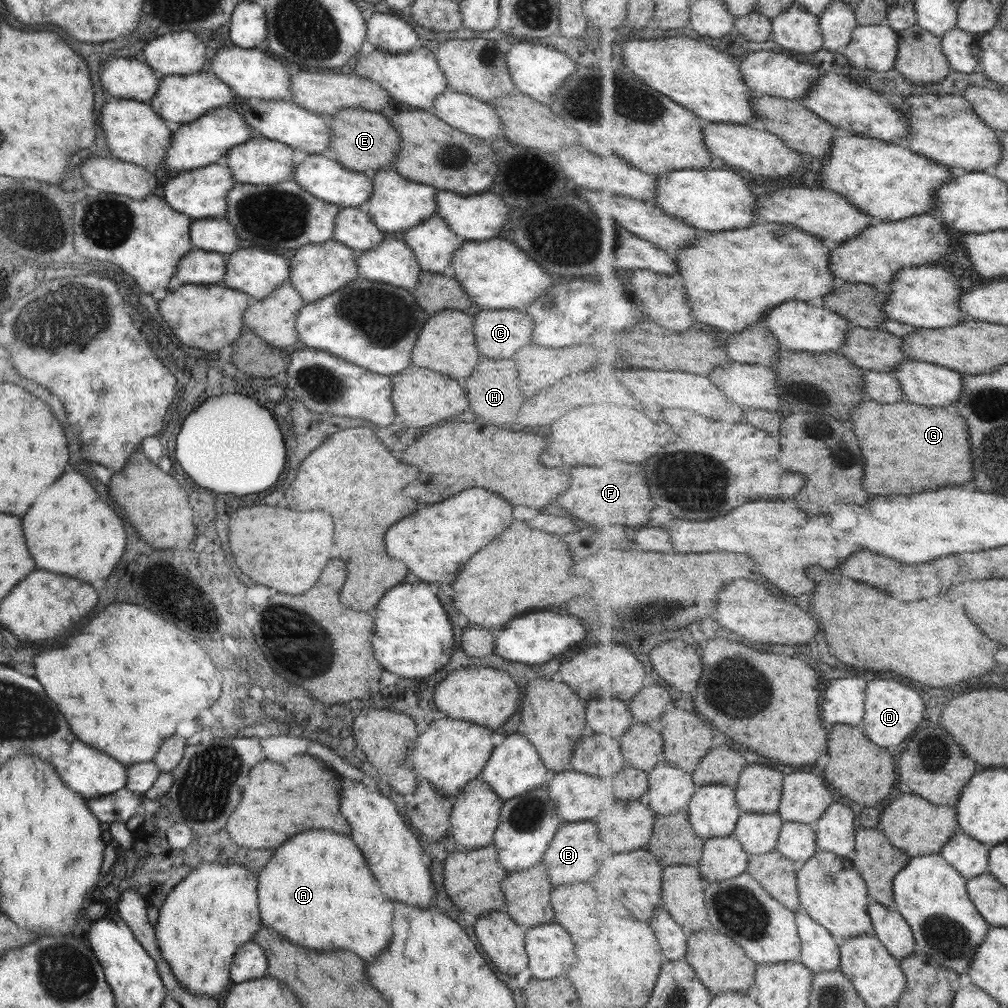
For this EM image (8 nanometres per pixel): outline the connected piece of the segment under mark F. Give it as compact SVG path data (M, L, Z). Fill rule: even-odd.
M615 462L599 468L577 466L571 472L571 486L557 498L557 502L567 508L579 520L595 524L627 524L645 526L651 520L655 502L651 500L651 490L645 480L645 470L637 464Z

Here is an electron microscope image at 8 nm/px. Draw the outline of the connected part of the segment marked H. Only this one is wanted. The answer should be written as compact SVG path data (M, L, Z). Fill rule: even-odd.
M482 358L470 376L460 382L467 392L469 409L473 410L473 414L477 414L485 420L491 420L495 424L515 420L515 416L521 408L521 398L519 398L515 364L511 360Z

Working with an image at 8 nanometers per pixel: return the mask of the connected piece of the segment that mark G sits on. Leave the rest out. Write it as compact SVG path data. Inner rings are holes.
M865 400L855 410L853 422L867 460L863 482L871 494L899 494L903 488L909 496L941 486L961 486L975 476L967 422L951 408L927 408L907 400L896 404ZM907 444L913 448L907 448Z

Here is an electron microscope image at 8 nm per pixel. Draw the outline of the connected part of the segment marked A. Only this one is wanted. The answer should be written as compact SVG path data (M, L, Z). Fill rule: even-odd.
M307 830L303 834L295 834L293 838L277 846L269 862L256 876L260 922L285 936L288 941L317 950L345 948L365 962L375 960L377 952L381 952L381 948L389 944L393 904L381 896L380 884L368 869L357 845L347 835L335 834L329 830Z

